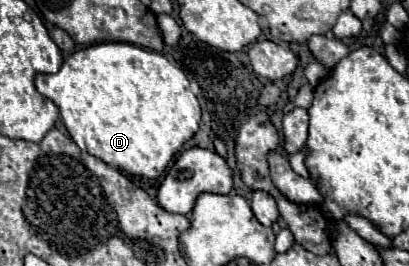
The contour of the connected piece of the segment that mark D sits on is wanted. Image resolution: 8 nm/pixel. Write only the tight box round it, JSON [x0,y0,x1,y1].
[34,42,200,178]

